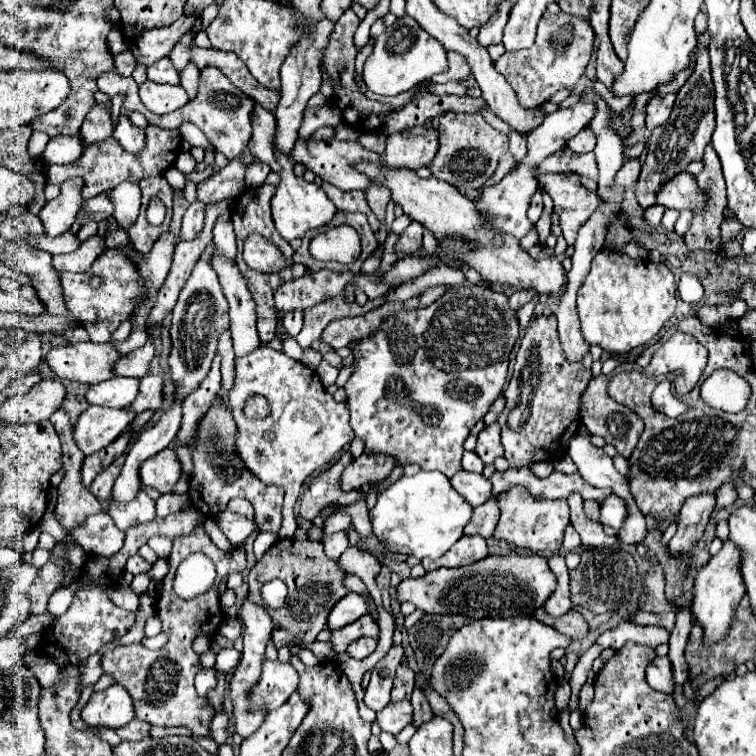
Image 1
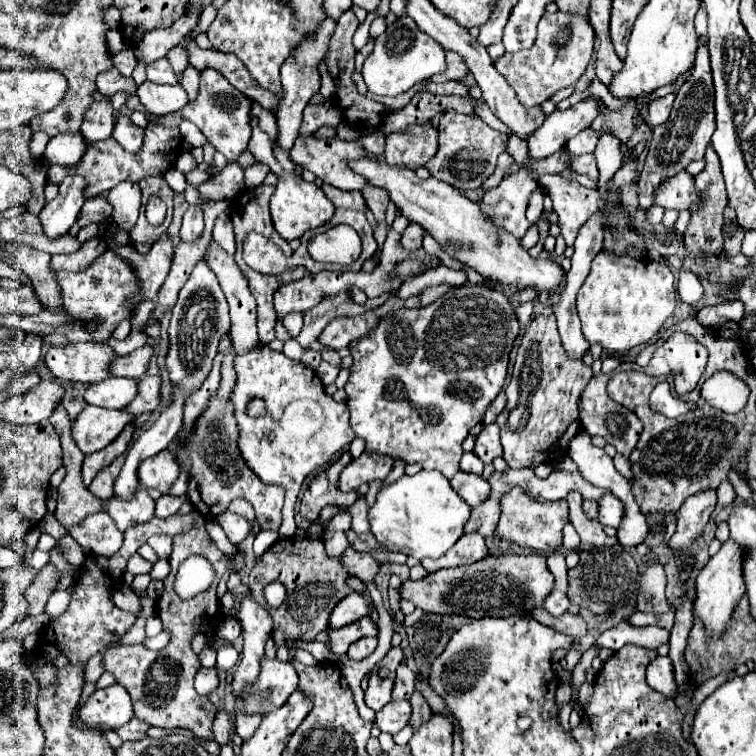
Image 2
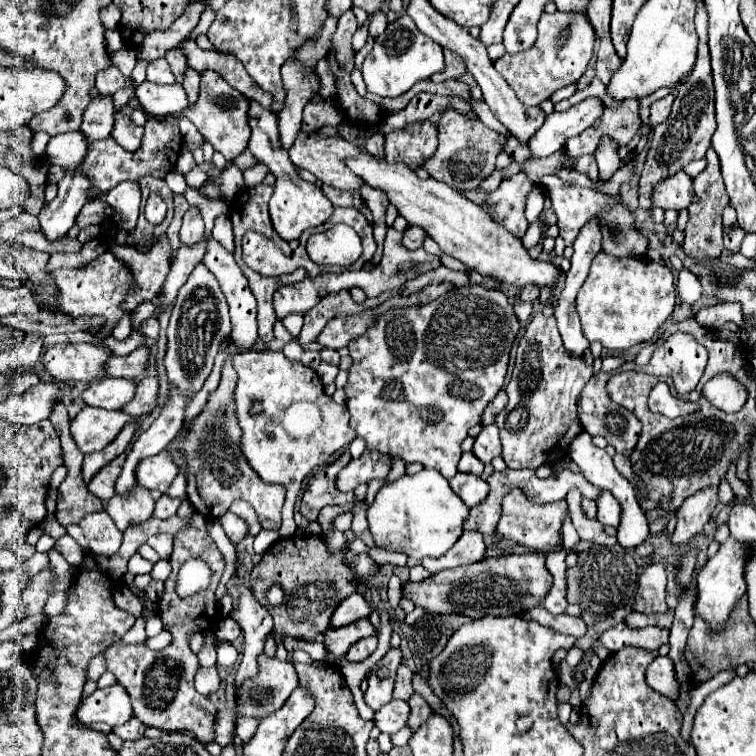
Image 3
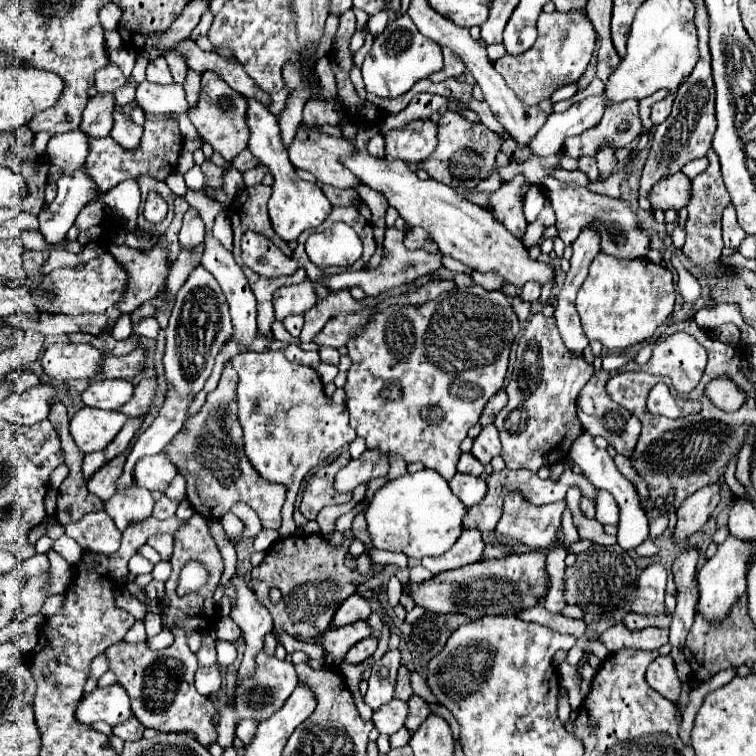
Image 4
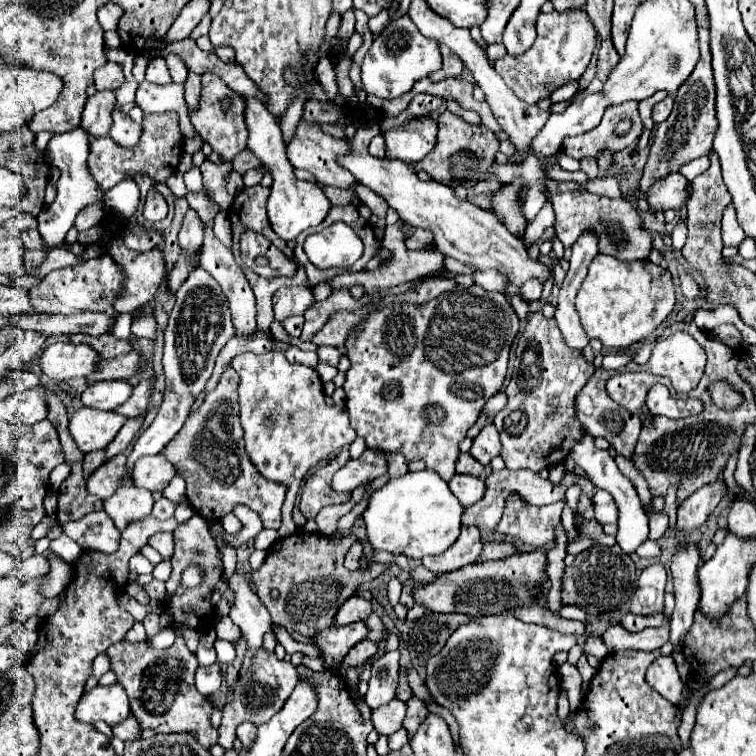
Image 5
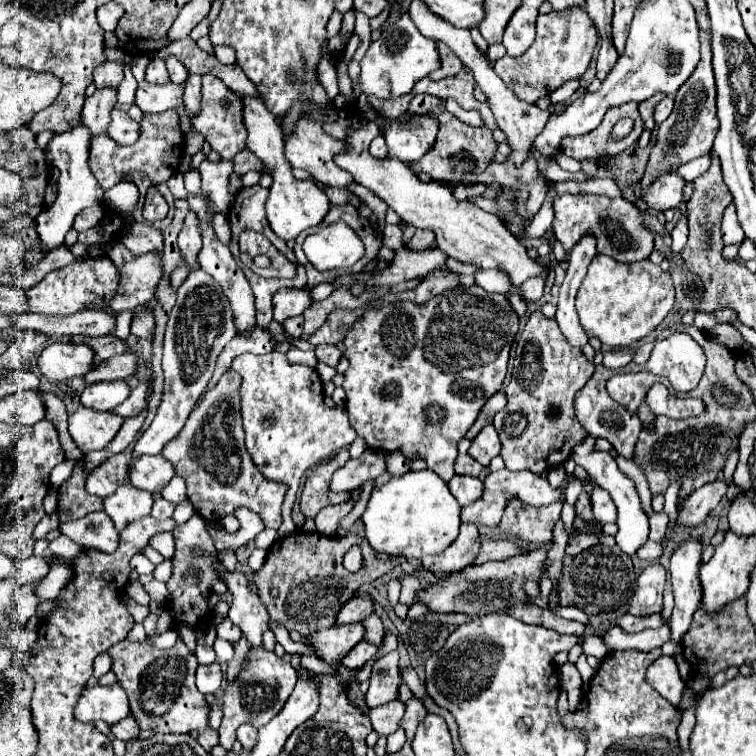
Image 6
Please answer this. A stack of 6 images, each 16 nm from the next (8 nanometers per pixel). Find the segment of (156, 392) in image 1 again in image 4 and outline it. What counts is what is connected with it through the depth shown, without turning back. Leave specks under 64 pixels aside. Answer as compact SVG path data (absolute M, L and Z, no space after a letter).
M142 378L134 390L134 396L130 402L126 402L120 412L140 418L142 414L148 414L156 396L156 378Z

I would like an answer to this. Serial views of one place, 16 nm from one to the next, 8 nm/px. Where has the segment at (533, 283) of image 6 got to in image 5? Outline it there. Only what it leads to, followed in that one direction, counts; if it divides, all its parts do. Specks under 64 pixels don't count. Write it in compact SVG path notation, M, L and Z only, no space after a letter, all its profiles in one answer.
M528 282L528 284L524 284L522 286L522 298L524 300L536 300L536 298L540 298L540 292L542 292L542 284L540 282Z

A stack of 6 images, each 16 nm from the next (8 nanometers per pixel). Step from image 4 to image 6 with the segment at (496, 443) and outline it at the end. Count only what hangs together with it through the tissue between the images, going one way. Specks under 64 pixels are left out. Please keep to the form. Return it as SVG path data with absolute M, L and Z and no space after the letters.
M490 424L490 426L484 426L480 430L480 434L472 440L472 446L468 450L468 454L478 460L482 466L488 466L490 460L494 456L500 454L500 440L498 440L498 432L496 428Z

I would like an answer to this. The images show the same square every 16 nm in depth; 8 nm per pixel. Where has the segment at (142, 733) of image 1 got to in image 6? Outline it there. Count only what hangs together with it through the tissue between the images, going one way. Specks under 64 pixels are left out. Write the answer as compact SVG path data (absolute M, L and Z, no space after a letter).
M134 716L124 718L122 722L114 724L110 730L112 730L112 734L114 734L116 738L120 738L120 740L124 740L124 742L136 740L136 738L140 736L140 726L136 724L136 718L134 718Z

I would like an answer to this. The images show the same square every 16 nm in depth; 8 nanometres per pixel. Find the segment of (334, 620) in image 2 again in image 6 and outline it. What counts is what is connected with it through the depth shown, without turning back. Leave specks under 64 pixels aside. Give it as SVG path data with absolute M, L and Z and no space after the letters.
M352 596L344 608L340 608L336 616L336 624L352 624L352 622L362 622L372 614L372 598L364 596Z

